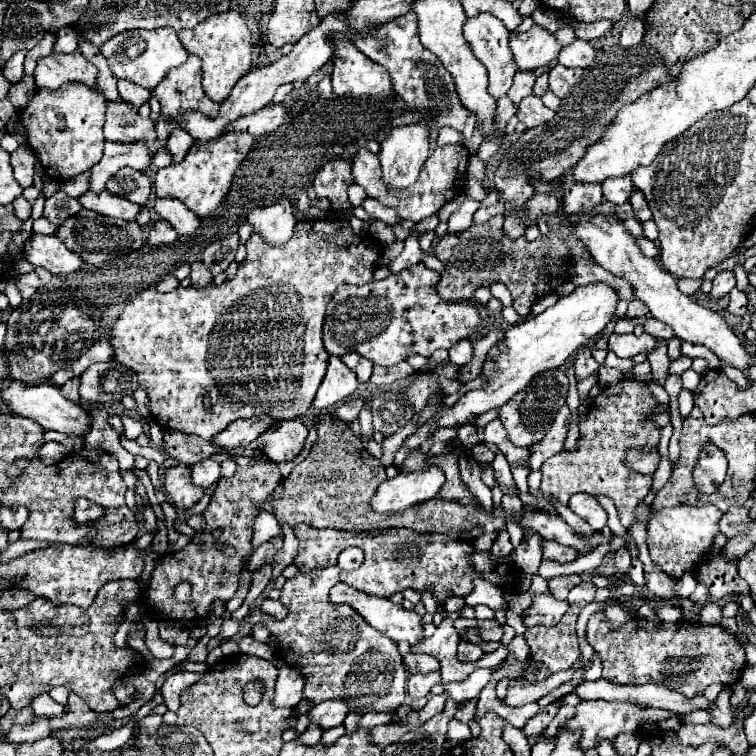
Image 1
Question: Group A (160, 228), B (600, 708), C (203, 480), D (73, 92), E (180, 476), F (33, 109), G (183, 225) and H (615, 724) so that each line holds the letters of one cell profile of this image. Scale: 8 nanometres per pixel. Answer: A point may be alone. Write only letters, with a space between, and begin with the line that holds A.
A
B H
C
D F
E
G

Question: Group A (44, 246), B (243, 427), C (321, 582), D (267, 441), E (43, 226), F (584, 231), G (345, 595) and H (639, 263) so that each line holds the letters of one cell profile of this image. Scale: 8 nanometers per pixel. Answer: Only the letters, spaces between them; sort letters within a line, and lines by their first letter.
A
B
C
D
E
F H
G

